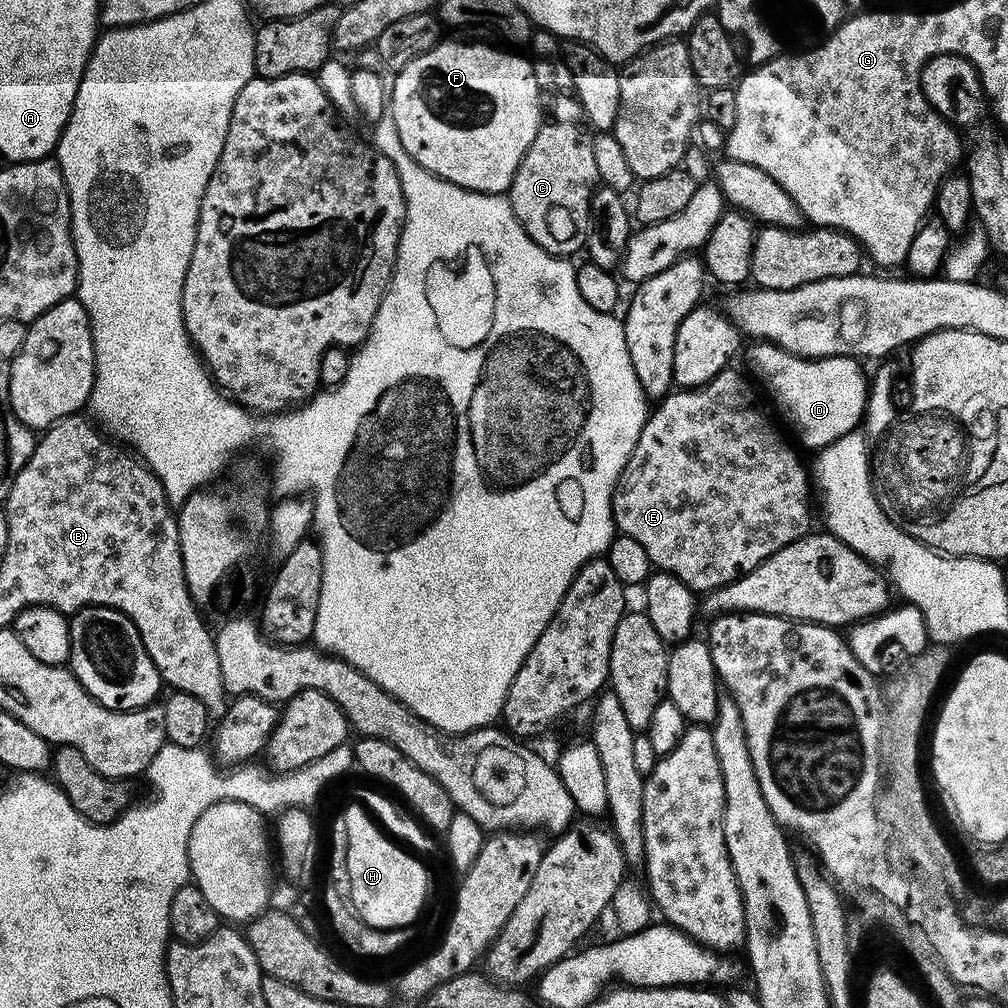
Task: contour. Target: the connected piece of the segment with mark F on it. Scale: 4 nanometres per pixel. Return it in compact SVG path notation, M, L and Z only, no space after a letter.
M448 40L438 43L434 50L422 54L422 58L414 58L401 72L395 73L390 84L390 114L394 118L394 126L398 130L398 138L402 142L402 150L418 162L430 174L434 174L438 179L445 180L451 184L457 184L459 188L465 188L471 192L494 192L497 194L507 193L514 182L514 174L526 154L530 150L530 142L538 134L542 117L540 117L540 99L542 93L538 82L534 78L531 59L527 55L519 56L519 51L509 50L507 47L495 48L492 44L483 44L480 40Z

